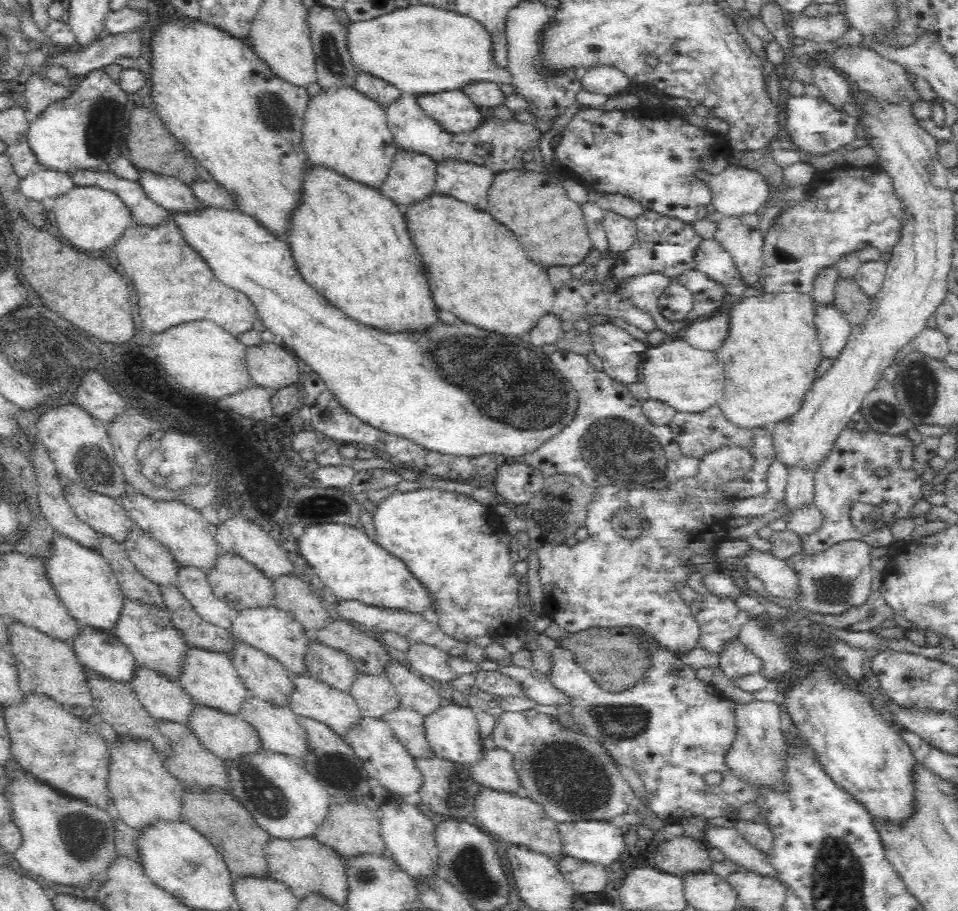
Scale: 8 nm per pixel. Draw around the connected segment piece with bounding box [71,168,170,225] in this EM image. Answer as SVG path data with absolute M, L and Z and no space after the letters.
M85 168L71 172L75 186L97 186L116 193L132 213L134 222L157 225L169 219L170 212L146 195L140 181L125 179L112 173Z

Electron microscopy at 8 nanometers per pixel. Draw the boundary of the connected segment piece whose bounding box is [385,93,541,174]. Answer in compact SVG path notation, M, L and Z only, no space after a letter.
M401 93L400 98L385 107L388 128L397 146L405 150L428 154L436 162L442 162L444 158L475 162L488 167L495 174L500 174L508 170L524 170L524 153L538 146L541 132L535 125L516 120L500 120L494 116L472 132L462 132L456 137L449 136L433 118L422 111L416 98L417 95Z

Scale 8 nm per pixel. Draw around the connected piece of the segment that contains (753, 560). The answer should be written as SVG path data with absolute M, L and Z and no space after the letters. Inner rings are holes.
M752 548L742 554L739 560L746 564L746 570L762 580L769 594L786 599L797 595L797 577L784 559L775 558L770 552Z

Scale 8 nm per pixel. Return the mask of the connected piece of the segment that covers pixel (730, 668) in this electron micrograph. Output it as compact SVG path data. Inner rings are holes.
M740 642L726 646L719 655L720 668L730 679L761 672L762 661Z

